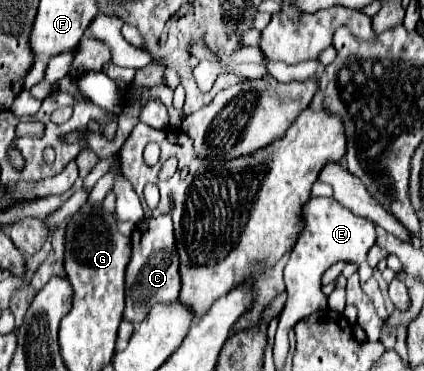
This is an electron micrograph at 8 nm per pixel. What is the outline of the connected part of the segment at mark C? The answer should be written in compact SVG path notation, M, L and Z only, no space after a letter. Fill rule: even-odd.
M159 215L151 219L143 219L137 223L131 235L133 255L127 267L127 285L125 285L125 313L123 317L133 325L139 325L141 319L151 311L155 303L173 303L179 299L181 291L181 275L179 275L179 259L175 251L173 223L169 215Z

